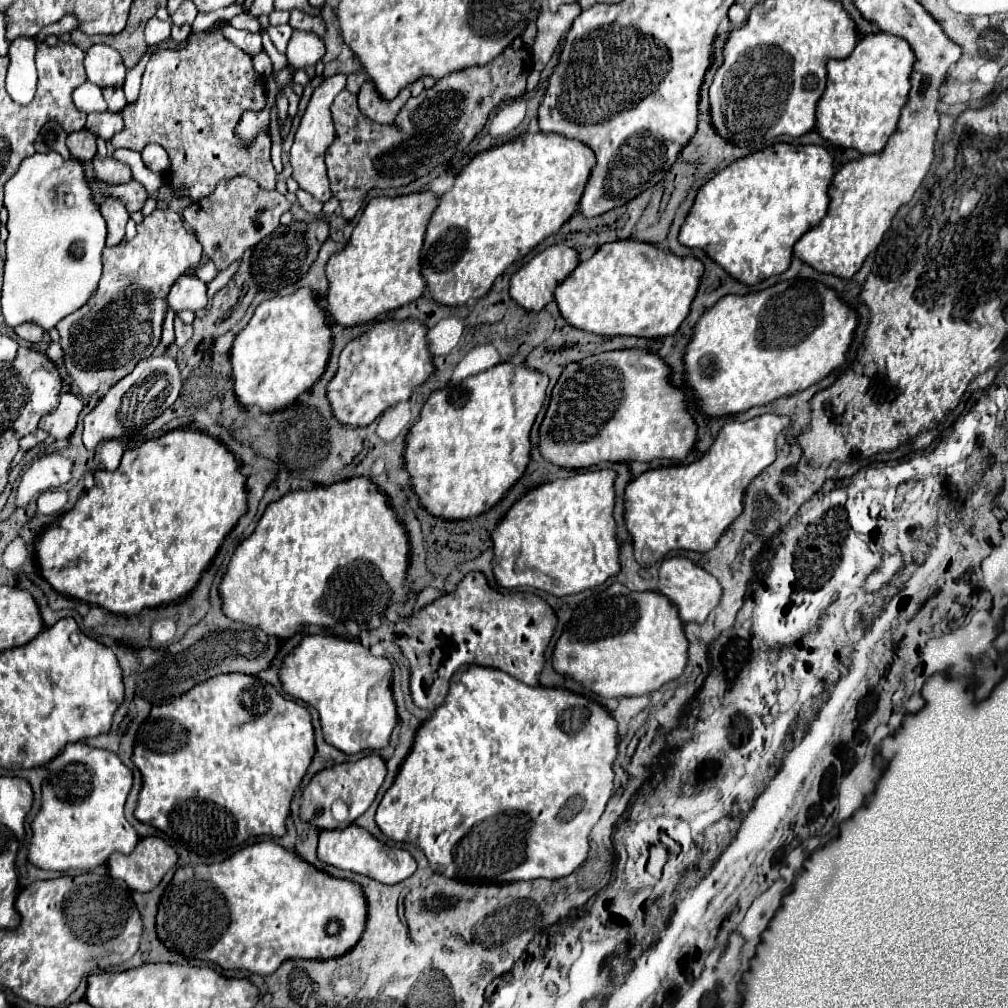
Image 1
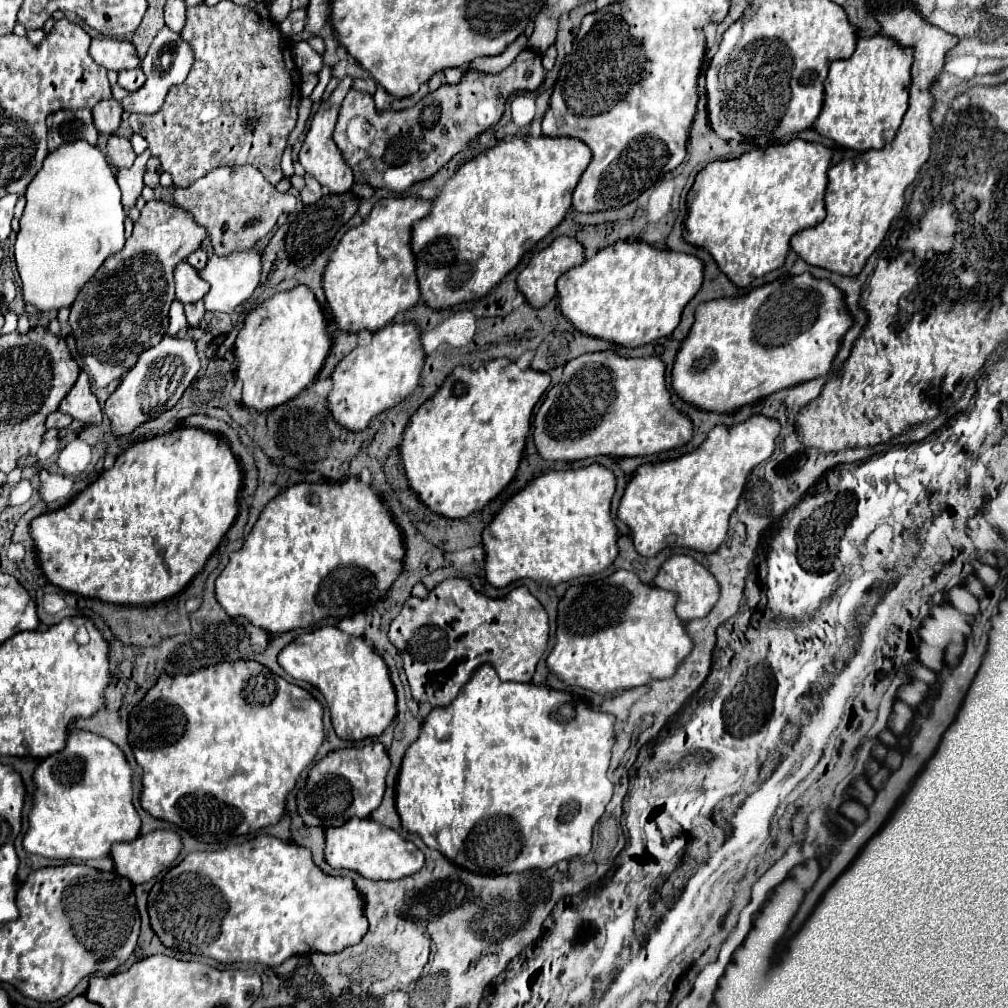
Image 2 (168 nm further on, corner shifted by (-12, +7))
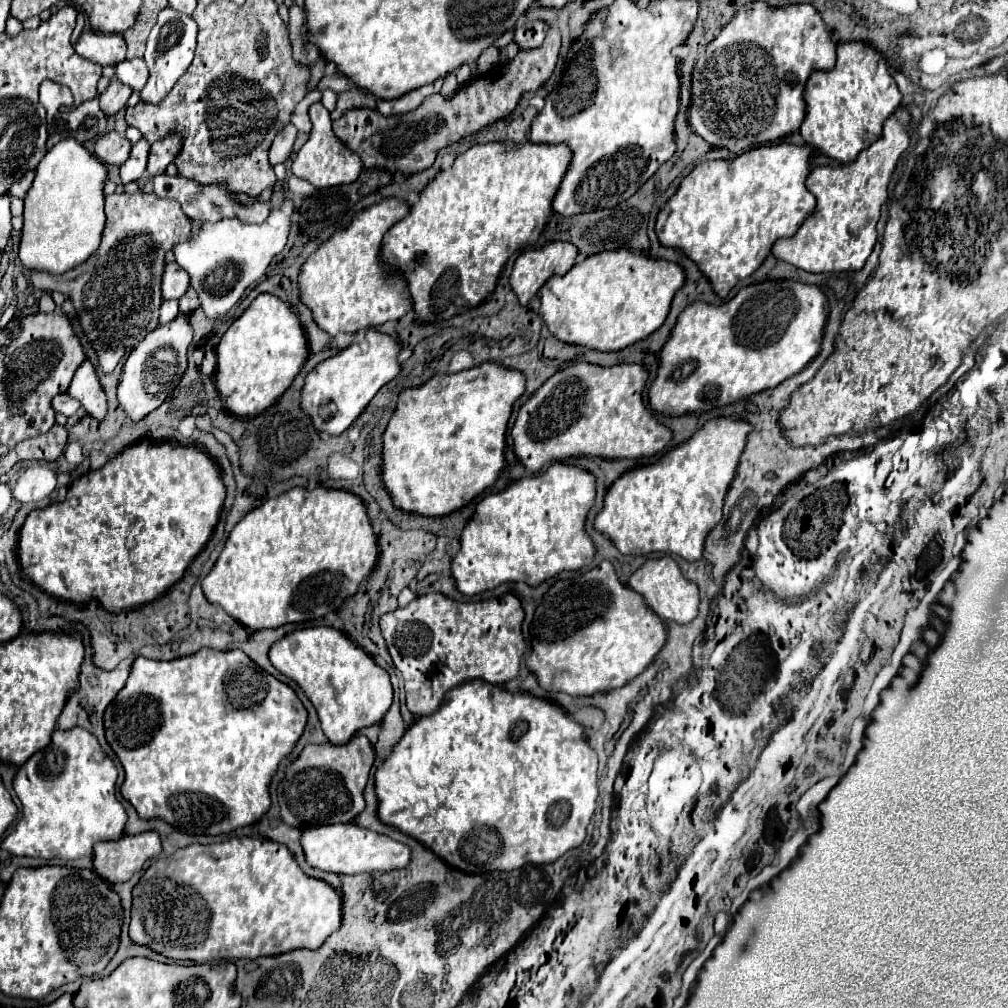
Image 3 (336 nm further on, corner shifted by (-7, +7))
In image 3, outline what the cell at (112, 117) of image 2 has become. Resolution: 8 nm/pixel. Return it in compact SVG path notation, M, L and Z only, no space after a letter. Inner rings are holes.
M113 78L111 84L109 84L109 88L99 94L101 110L105 112L105 116L113 116L113 114L117 114L121 108L125 108L129 96L131 96L129 86L125 86L125 84L121 84L117 78Z

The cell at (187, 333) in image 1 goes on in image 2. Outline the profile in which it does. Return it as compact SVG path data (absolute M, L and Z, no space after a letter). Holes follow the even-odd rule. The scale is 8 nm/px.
M202 300L192 302L192 304L186 304L184 310L186 310L186 318L188 318L188 324L190 324L190 326L196 326L196 324L204 318L204 314L206 314Z

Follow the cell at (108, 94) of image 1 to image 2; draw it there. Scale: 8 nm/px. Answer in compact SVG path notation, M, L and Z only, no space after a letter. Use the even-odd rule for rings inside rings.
M140 66L134 68L134 70L122 70L122 72L118 74L118 84L120 84L124 90L128 90L128 92L140 90L142 84L144 84L144 80L146 80L146 76L144 76L144 72L142 72Z

